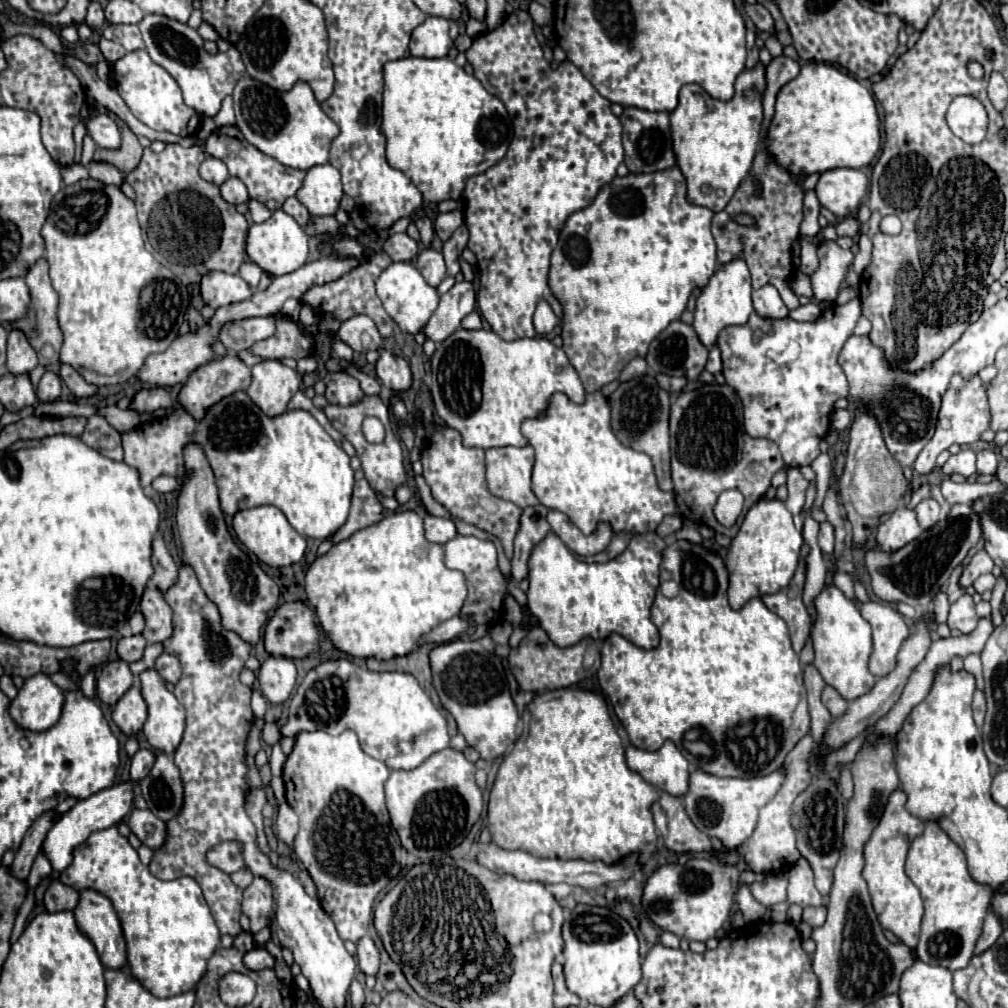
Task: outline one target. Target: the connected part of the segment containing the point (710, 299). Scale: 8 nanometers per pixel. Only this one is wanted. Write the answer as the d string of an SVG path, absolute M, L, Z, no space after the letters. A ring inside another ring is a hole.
M733 260L731 264L721 266L709 284L703 288L703 294L697 298L697 308L695 308L695 322L693 328L705 348L717 346L719 334L727 326L743 326L747 324L749 314L753 312L751 304L751 274L747 264L743 260Z

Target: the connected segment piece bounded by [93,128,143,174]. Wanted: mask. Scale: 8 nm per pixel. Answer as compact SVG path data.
M123 128L121 134L123 134L123 144L121 144L119 150L97 148L93 160L95 160L95 162L109 162L109 164L113 164L115 168L119 168L121 172L129 174L131 170L135 170L135 168L139 166L143 148L141 148L141 144L137 142L137 136L135 136L129 128Z

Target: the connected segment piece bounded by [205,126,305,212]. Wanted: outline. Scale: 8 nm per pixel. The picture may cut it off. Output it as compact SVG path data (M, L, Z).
M237 126L215 130L215 132L207 138L205 152L207 152L209 156L213 156L213 158L223 160L225 166L227 166L227 170L229 170L229 176L239 178L239 180L247 186L249 198L259 200L259 202L265 204L271 212L273 212L273 210L279 210L287 198L295 196L297 190L301 188L303 180L305 180L305 172L303 172L303 170L287 168L287 166L279 164L275 158L271 158L271 156L263 154L261 150L257 150L255 146L251 146L251 144L243 138L243 134L239 132Z

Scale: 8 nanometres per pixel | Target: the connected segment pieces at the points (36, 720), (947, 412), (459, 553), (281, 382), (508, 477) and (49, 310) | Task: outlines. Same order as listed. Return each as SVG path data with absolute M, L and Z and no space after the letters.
M35 674L25 680L15 700L11 700L9 714L19 728L43 732L59 720L61 706L63 690L47 674Z
M953 378L951 380L951 388L945 392L943 396L943 404L941 404L941 412L939 412L939 420L937 420L937 430L935 430L935 436L931 438L931 442L921 450L921 454L917 456L915 464L913 464L913 470L919 474L919 476L925 476L933 470L935 466L935 460L937 456L947 450L951 444L959 444L959 446L967 446L967 444L973 444L979 440L981 432L985 432L989 428L989 420L991 420L991 414L989 414L989 402L987 402L987 394L985 394L985 388L983 388L983 382L981 378L971 378L971 380L965 380L965 378Z
M457 534L453 540L443 544L443 550L445 550L445 566L465 574L469 594L461 608L461 614L471 614L475 624L487 624L487 626L495 624L501 618L501 604L507 590L505 590L505 578L497 566L497 550L493 542Z
M263 360L253 366L253 382L247 388L249 398L267 414L279 416L299 390L297 372L277 360Z
M531 446L523 448L489 448L485 452L487 486L493 496L509 500L519 508L537 506L539 500L531 490L531 468L535 452Z
M41 258L35 262L35 266L31 266L31 270L25 276L25 284L29 288L31 294L31 302L27 306L27 314L23 318L17 318L11 322L13 330L21 330L25 334L25 338L29 340L29 344L33 346L33 350L37 352L39 364L41 366L55 366L59 364L59 348L61 348L61 330L57 324L57 292L51 284L49 278L49 266L47 260Z

